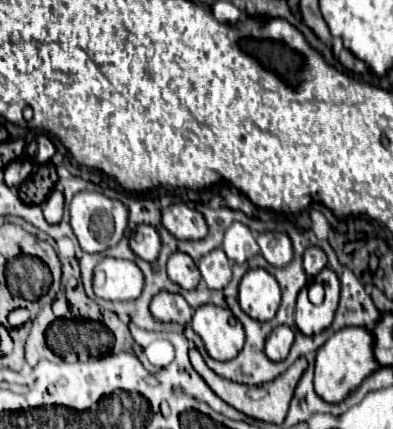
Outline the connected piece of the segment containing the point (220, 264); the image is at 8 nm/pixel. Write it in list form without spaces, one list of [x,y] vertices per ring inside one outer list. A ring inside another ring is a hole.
[[[214,249],[204,255],[198,263],[198,269],[210,289],[224,289],[232,279],[232,265],[228,263],[228,257],[222,249]]]

